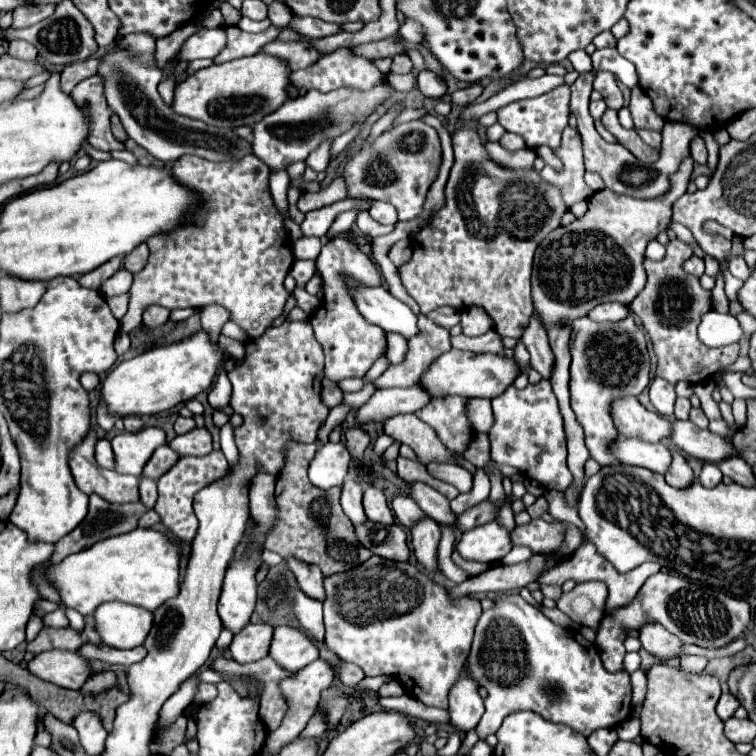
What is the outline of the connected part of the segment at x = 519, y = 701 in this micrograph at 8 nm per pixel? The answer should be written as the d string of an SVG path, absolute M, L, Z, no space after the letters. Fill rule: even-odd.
M499 594L495 598L493 612L481 614L479 624L475 626L475 638L467 666L473 678L489 692L485 698L485 714L477 724L479 738L495 734L503 718L519 710L537 712L545 720L575 728L583 736L589 736L599 728L615 728L631 718L633 712L629 674L625 670L613 674L607 672L601 664L597 648L591 642L587 642L579 632L557 626L541 610L527 604L519 594Z

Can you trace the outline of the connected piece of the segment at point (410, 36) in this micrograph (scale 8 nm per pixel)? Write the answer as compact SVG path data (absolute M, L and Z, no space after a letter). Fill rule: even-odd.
M406 18L404 23L399 27L399 32L403 38L412 43L421 44L423 39L423 28L422 26Z

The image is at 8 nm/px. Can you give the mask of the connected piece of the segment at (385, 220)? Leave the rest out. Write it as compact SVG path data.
M379 200L371 202L369 214L371 214L371 218L375 218L375 220L381 222L381 224L395 224L395 222L397 222L397 212L395 212L395 208L393 208L391 204L387 204L387 202L379 202Z

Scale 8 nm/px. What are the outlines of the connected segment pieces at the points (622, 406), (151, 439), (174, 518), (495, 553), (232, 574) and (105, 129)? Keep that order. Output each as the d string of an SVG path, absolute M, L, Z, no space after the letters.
M621 398L613 404L613 422L619 436L643 442L661 442L671 432L671 420L645 410L637 398Z
M143 428L139 432L123 432L117 434L113 440L115 452L115 470L119 474L133 474L141 476L145 462L153 456L153 452L167 444L165 430L161 428Z
M211 452L207 456L183 456L179 458L169 472L159 478L159 500L155 504L155 512L161 518L161 524L181 542L191 542L195 536L197 518L193 514L193 496L205 488L207 484L225 478L231 472L223 452Z
M497 520L471 528L471 532L463 534L457 544L457 550L463 558L487 564L499 562L511 548L511 532Z
M253 556L247 562L235 562L227 568L223 592L219 598L219 616L223 626L237 634L251 618L257 596L255 570L259 566L259 556Z
M91 76L81 80L73 92L71 98L75 100L75 104L79 104L79 108L83 108L83 112L87 112L89 116L89 124L91 124L91 146L97 150L127 150L125 142L119 142L113 138L111 134L110 118L111 108L105 102L103 96L103 84L99 76Z

